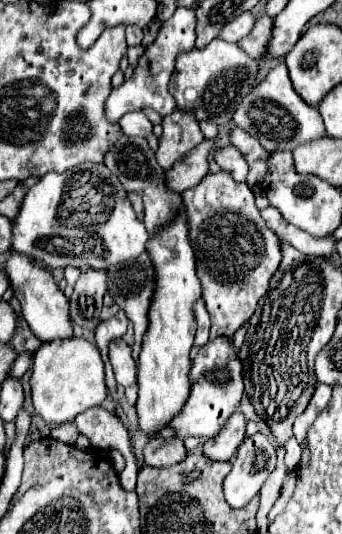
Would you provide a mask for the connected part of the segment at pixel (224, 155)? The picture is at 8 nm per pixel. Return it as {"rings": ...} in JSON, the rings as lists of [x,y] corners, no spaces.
{"rings":[[[231,145],[217,147],[215,153],[213,153],[213,159],[233,179],[237,179],[237,181],[245,181],[247,179],[247,171],[249,171],[247,161],[243,159],[243,155],[235,147],[231,147]]]}

